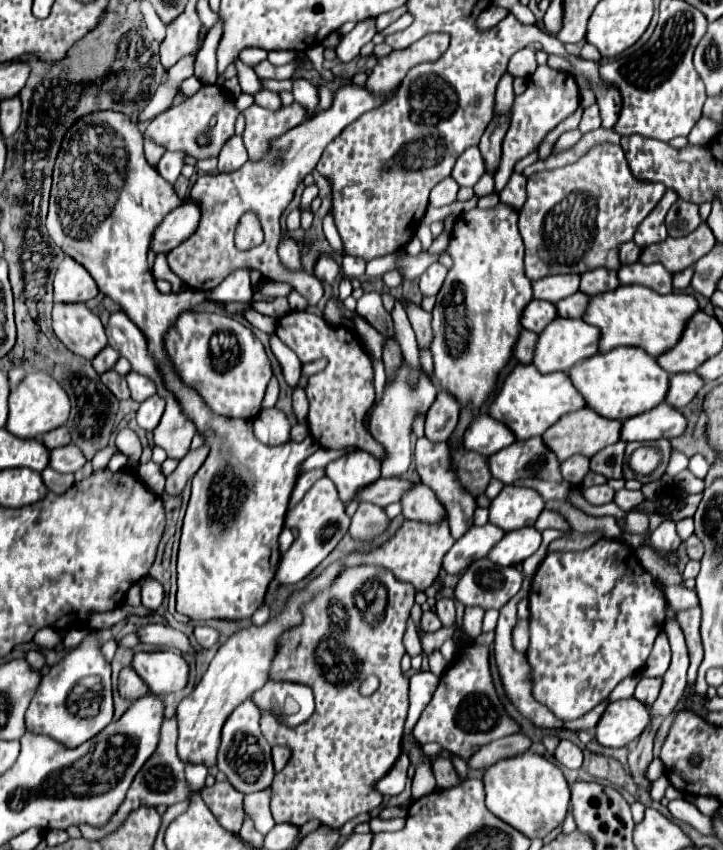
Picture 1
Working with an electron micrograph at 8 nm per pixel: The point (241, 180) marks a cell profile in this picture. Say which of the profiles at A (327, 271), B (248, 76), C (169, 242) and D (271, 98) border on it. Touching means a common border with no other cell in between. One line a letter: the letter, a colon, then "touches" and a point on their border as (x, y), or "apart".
A: touches (317, 278)
B: apart
C: touches (196, 226)
D: apart

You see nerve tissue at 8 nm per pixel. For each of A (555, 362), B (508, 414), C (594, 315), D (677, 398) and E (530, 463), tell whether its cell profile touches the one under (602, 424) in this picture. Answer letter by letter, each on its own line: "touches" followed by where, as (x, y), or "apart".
A: apart
B: touches (563, 416)
C: apart
D: apart
E: touches (550, 449)

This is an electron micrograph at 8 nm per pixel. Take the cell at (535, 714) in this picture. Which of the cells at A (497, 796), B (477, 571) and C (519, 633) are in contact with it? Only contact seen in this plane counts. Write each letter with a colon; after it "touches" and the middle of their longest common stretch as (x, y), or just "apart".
A: apart
B: touches (508, 600)
C: touches (512, 639)

